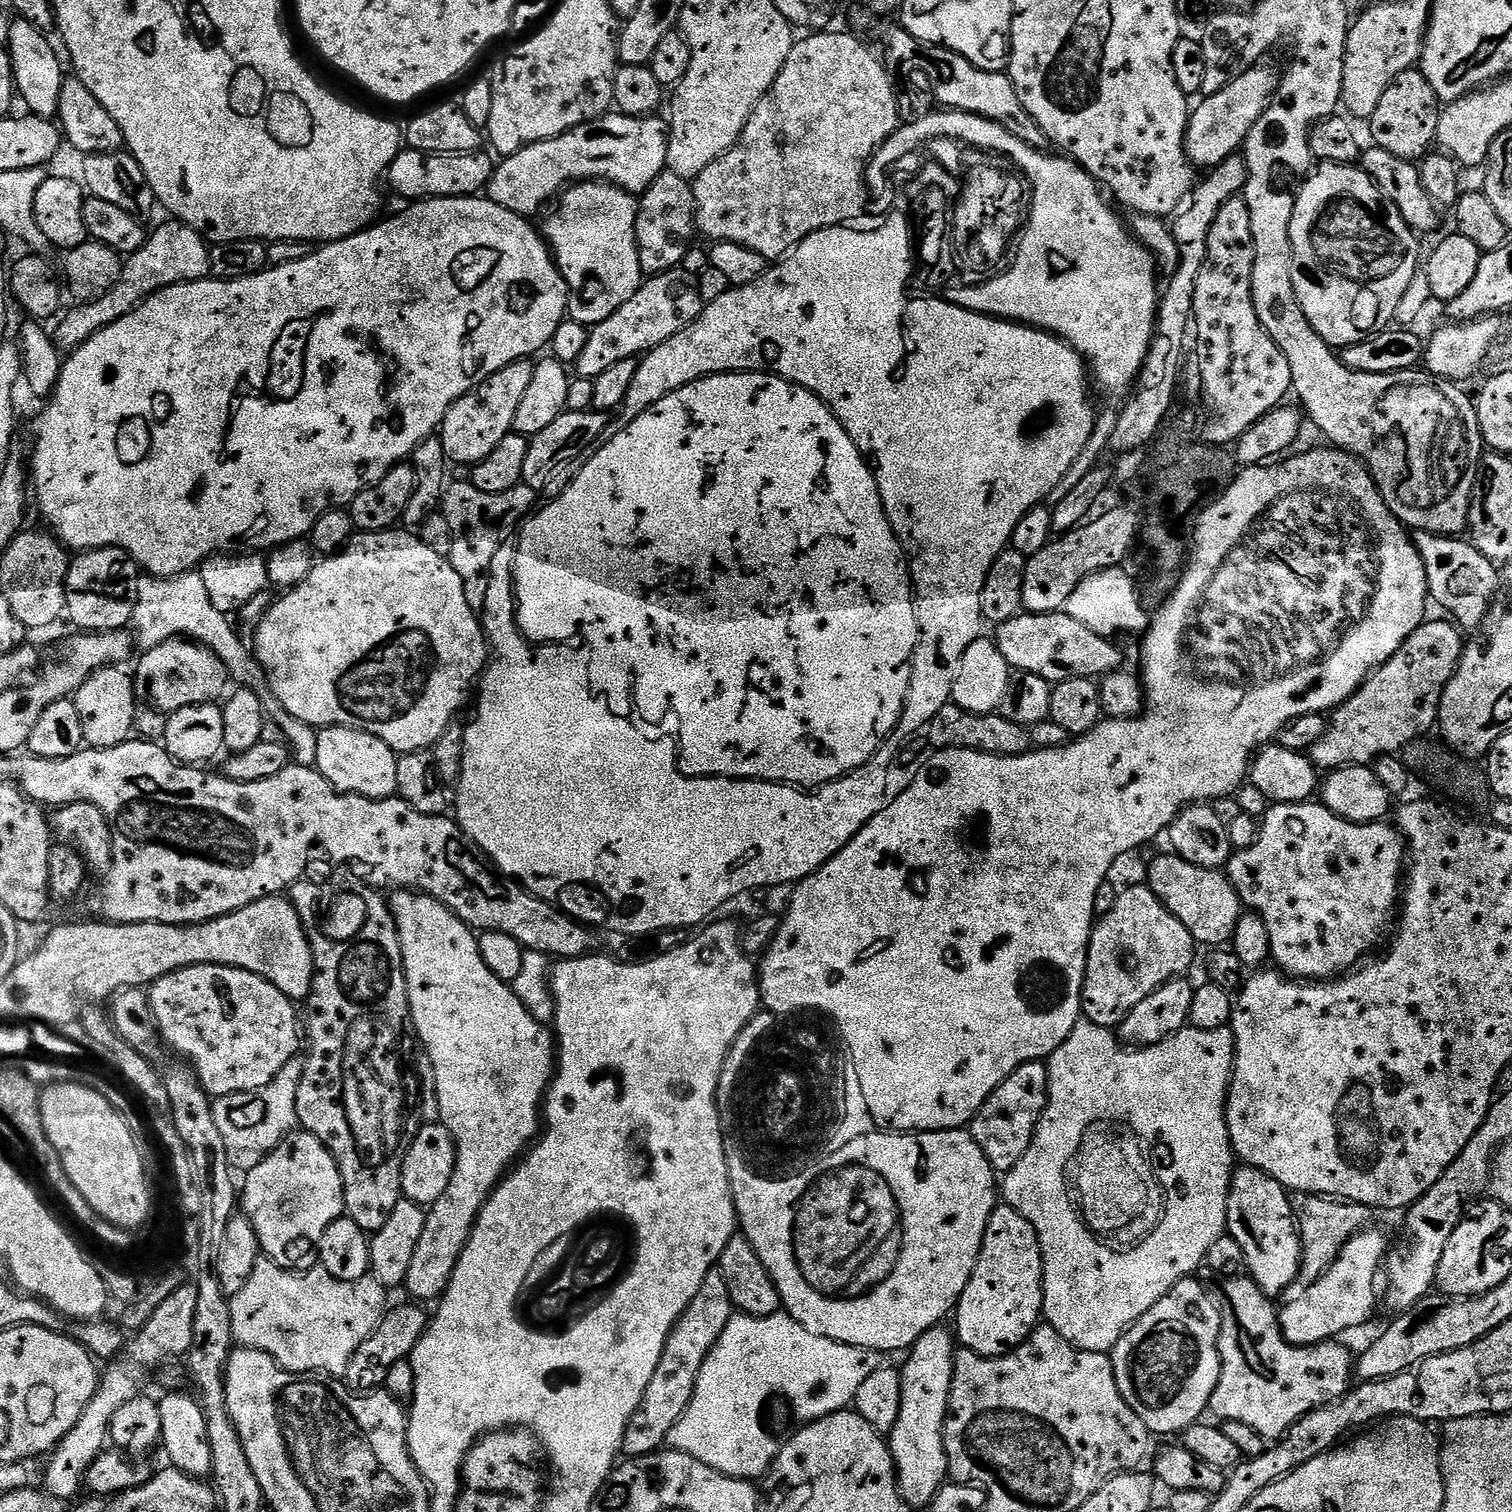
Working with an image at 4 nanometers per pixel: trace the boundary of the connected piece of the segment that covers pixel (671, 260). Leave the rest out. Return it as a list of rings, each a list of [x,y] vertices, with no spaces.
[[[670,171],[661,172],[658,178],[642,193],[636,209],[636,241],[638,242],[638,258],[640,259],[640,271],[645,277],[657,276],[668,272],[671,268],[681,267],[688,253],[693,247],[692,235],[697,235],[696,226],[696,194],[693,185],[689,181],[678,178],[678,174]]]

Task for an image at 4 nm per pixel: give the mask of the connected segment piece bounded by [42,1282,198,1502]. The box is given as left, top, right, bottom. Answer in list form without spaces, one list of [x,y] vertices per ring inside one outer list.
[[[186,1282],[180,1289],[175,1290],[154,1312],[154,1316],[146,1322],[143,1329],[137,1331],[131,1337],[130,1343],[126,1348],[126,1357],[136,1368],[127,1368],[121,1362],[112,1362],[107,1365],[108,1369],[103,1369],[100,1384],[96,1387],[96,1396],[90,1402],[90,1406],[86,1406],[86,1410],[82,1414],[82,1418],[78,1418],[78,1422],[70,1430],[70,1434],[66,1434],[60,1439],[59,1444],[56,1445],[54,1451],[51,1453],[50,1459],[52,1461],[48,1464],[48,1473],[44,1476],[42,1481],[43,1487],[51,1494],[56,1496],[63,1502],[70,1501],[71,1496],[79,1497],[82,1489],[86,1484],[86,1477],[88,1475],[88,1468],[96,1459],[105,1451],[106,1445],[109,1443],[110,1437],[108,1434],[108,1427],[114,1418],[114,1414],[118,1414],[118,1410],[122,1410],[122,1406],[126,1406],[131,1400],[136,1399],[141,1395],[142,1388],[140,1383],[144,1380],[144,1372],[140,1368],[160,1368],[163,1364],[168,1364],[171,1360],[187,1357],[188,1353],[192,1351],[192,1339],[194,1338],[194,1310],[198,1307],[198,1290],[195,1283]]]

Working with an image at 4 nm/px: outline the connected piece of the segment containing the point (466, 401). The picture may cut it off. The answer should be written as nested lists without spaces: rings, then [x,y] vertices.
[[[531,359],[515,360],[501,364],[497,372],[487,373],[486,378],[474,390],[460,396],[448,407],[444,419],[439,421],[438,435],[453,465],[471,466],[482,462],[502,438],[506,438],[514,426],[514,414],[522,403],[530,381],[534,379],[536,364]]]

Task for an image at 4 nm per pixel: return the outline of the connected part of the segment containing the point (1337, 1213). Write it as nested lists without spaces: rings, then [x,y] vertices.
[[[1298,1192],[1292,1196],[1292,1213],[1296,1216],[1296,1229],[1300,1231],[1300,1274],[1285,1292],[1288,1300],[1298,1298],[1338,1258],[1338,1254],[1358,1233],[1365,1231],[1373,1223],[1373,1209],[1365,1204],[1355,1204],[1349,1200],[1337,1200],[1330,1196],[1315,1196],[1309,1192]]]

